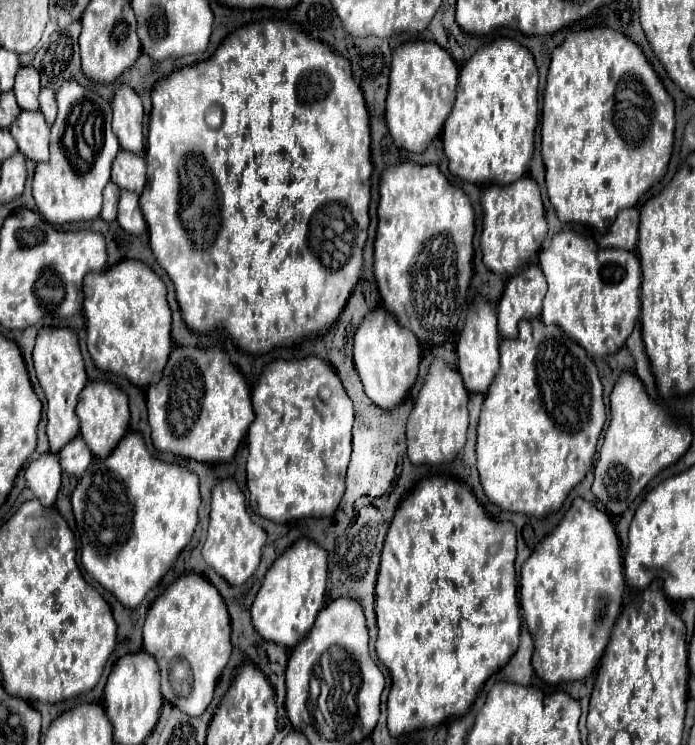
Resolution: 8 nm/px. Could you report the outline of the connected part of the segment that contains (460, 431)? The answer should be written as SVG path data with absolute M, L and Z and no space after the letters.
M435 360L407 422L407 456L413 466L455 460L457 452L467 442L467 400L469 392L463 386L461 374L447 366L443 360Z

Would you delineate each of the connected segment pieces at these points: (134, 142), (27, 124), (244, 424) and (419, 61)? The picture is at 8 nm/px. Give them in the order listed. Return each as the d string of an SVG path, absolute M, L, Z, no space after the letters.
M121 86L111 102L113 106L113 132L123 150L133 154L143 152L143 104L141 98L129 88Z
M23 110L11 126L11 134L19 144L19 152L33 162L49 160L49 126L41 112Z
M175 346L159 384L147 388L153 446L197 462L229 462L253 422L249 386L221 348Z
M417 40L399 46L393 54L387 94L387 128L397 148L425 152L429 142L443 130L445 118L453 108L459 66L437 42Z

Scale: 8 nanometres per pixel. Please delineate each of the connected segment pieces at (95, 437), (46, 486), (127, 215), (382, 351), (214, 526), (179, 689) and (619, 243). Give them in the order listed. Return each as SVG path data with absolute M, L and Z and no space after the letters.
M89 382L79 396L77 416L81 420L81 436L85 438L87 446L93 450L93 456L107 458L115 450L123 434L127 432L127 424L129 424L127 394L109 382Z
M43 454L25 470L27 486L41 500L43 506L53 506L61 486L61 466L55 454Z
M121 192L121 200L119 200L119 218L117 222L121 224L121 228L129 234L143 234L147 230L147 222L143 218L143 212L139 208L139 196L135 192Z
M383 306L373 310L357 328L355 336L355 348L353 348L353 360L355 368L359 372L359 378L365 386L365 394L381 408L381 410L393 410L397 404L405 400L411 386L417 380L419 362L421 362L421 346L417 336L403 328L391 312L387 312Z
M225 478L213 488L213 498L211 498L211 522L207 530L207 540L203 544L203 558L205 562L223 578L227 578L229 584L241 586L245 584L257 570L259 560L261 560L261 550L265 546L267 532L253 524L247 506L245 506L245 496L241 494L239 486L235 480Z
M199 574L177 578L149 608L143 624L143 650L149 652L161 668L161 694L167 702L189 716L201 716L213 700L217 680L231 656L231 624L227 606L217 588Z
M625 208L617 214L611 230L597 238L599 246L603 248L621 248L635 252L637 248L637 238L639 238L639 210L637 208Z

